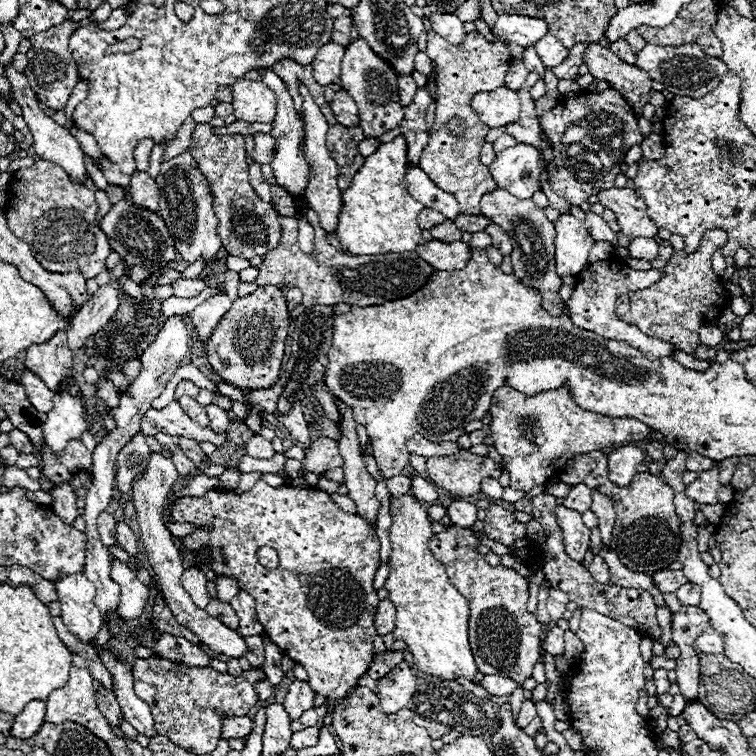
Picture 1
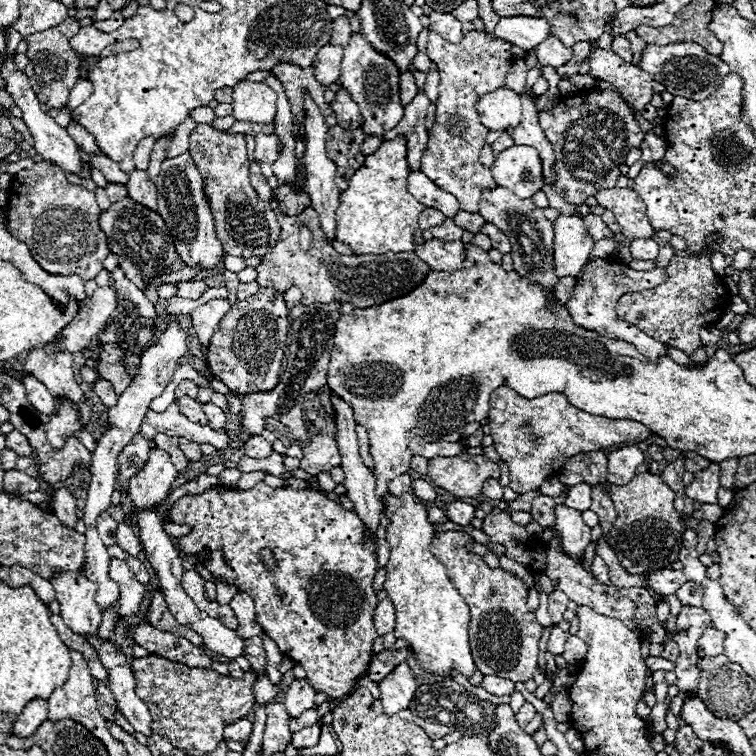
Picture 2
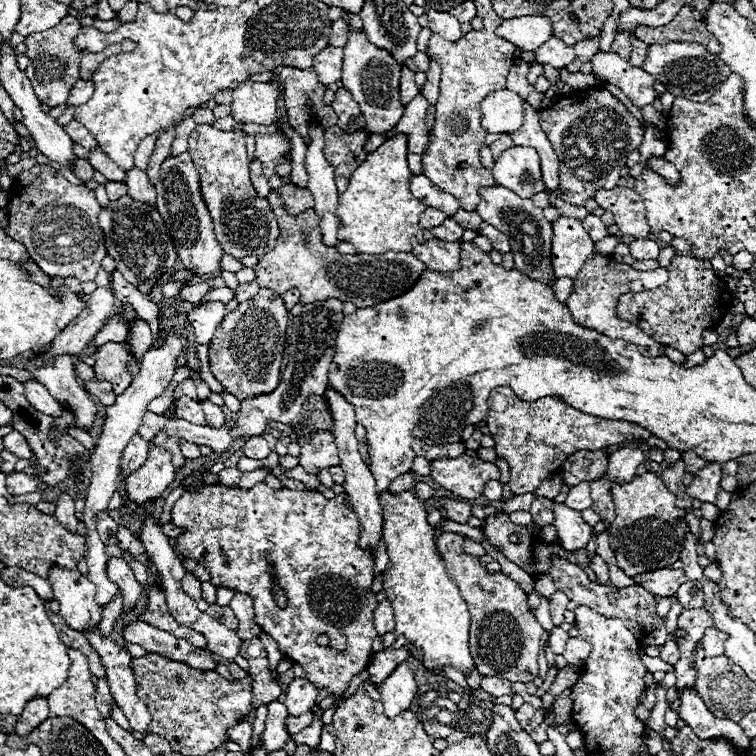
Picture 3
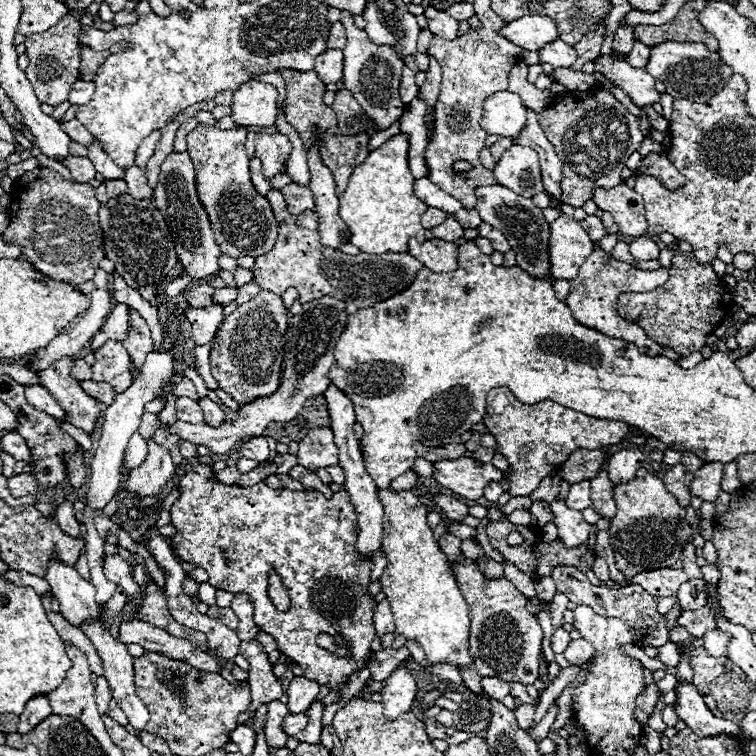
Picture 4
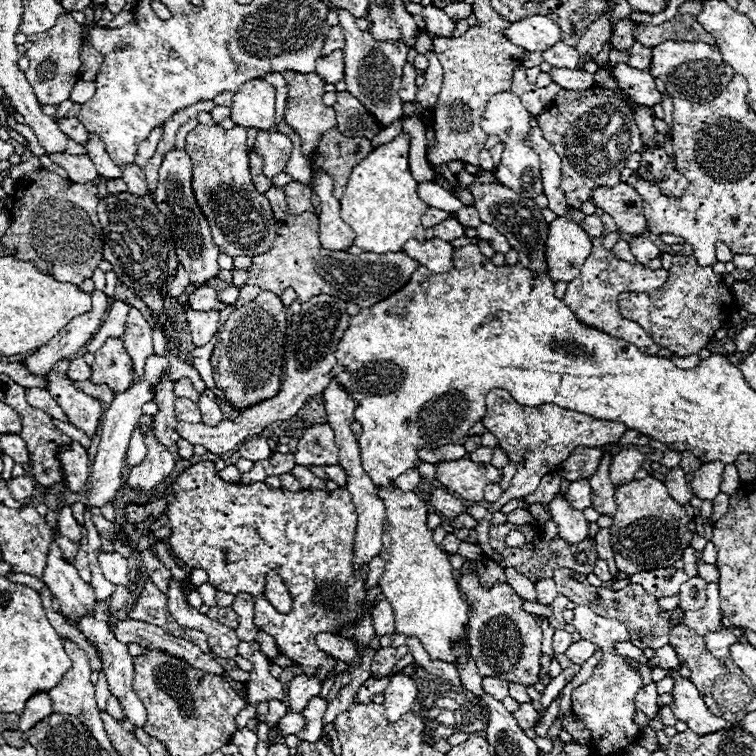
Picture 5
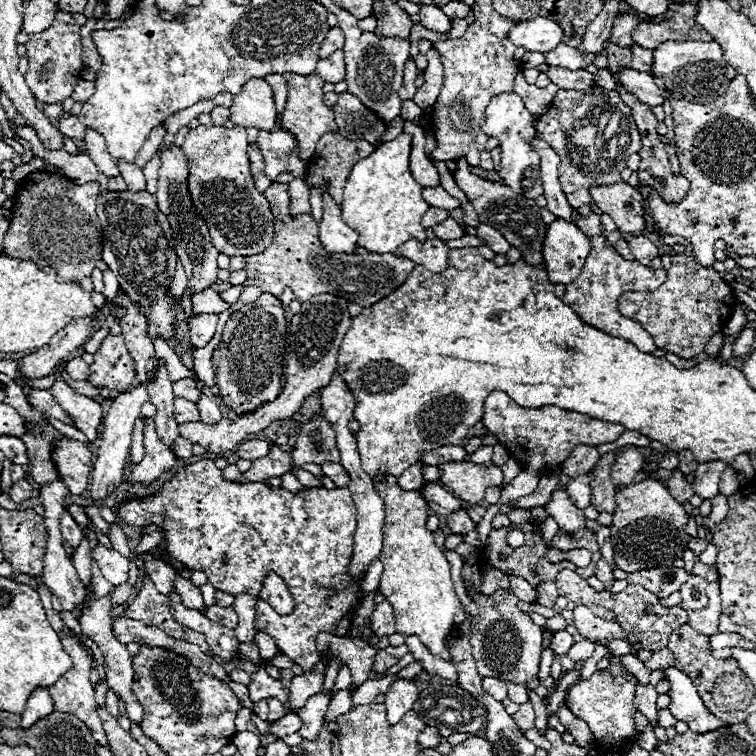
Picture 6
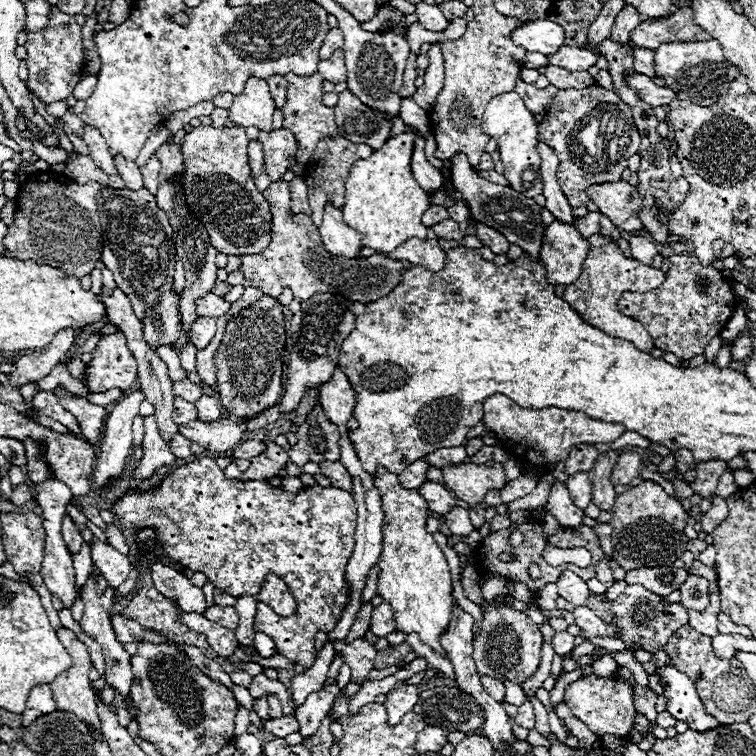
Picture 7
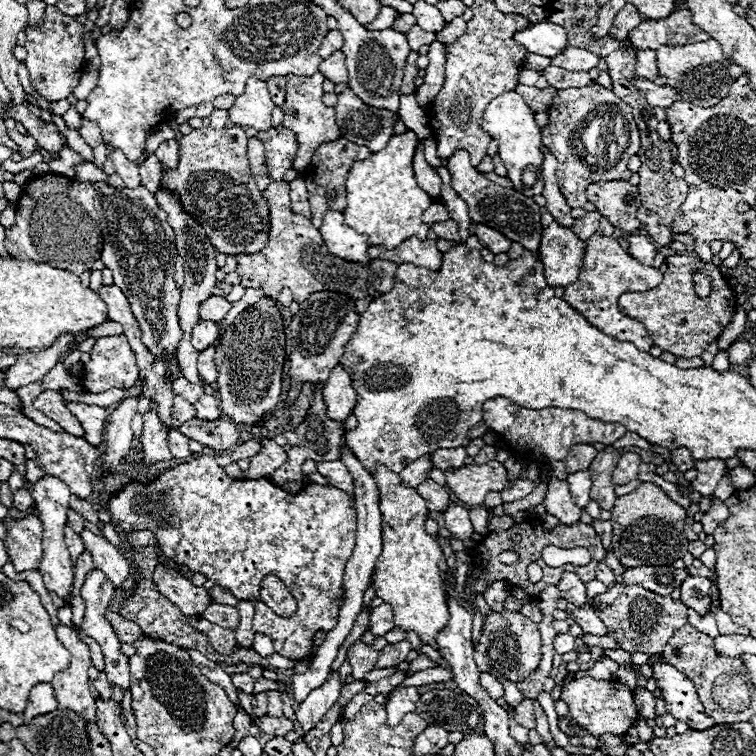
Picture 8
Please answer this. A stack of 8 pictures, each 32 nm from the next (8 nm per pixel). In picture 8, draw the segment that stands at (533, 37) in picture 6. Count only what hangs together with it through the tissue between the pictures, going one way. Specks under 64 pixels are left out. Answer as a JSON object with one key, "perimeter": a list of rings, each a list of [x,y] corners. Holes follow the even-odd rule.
{"perimeter":[[[536,22],[530,24],[530,28],[518,30],[514,40],[528,52],[552,58],[566,48],[566,30],[552,22]]]}

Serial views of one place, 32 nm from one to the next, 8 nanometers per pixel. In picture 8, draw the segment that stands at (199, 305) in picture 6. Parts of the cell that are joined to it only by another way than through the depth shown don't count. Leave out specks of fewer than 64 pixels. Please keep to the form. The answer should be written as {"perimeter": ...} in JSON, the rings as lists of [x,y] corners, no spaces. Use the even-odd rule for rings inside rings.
{"perimeter":[[[208,296],[204,302],[200,302],[200,308],[198,308],[198,312],[200,312],[200,318],[208,318],[208,320],[214,320],[214,322],[218,322],[218,320],[222,320],[224,316],[226,316],[226,312],[232,308],[232,304],[230,302],[226,302],[222,296]]]}

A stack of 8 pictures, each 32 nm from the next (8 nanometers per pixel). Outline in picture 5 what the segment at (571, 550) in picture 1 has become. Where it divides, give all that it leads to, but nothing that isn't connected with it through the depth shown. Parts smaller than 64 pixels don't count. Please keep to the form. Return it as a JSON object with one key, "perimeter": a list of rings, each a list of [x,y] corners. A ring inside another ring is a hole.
{"perimeter":[[[560,494],[548,502],[548,510],[552,520],[558,524],[558,536],[564,538],[568,544],[578,544],[588,536],[588,522],[580,510],[568,506],[568,500]]]}

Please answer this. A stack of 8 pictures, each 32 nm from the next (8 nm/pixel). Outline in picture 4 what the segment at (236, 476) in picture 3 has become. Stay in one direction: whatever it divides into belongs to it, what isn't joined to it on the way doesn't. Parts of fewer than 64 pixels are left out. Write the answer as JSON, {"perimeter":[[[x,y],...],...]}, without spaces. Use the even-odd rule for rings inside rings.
{"perimeter":[[[228,466],[228,468],[220,470],[216,476],[218,476],[218,480],[224,482],[224,484],[236,484],[238,478],[240,478],[240,470],[238,470],[236,466]]]}

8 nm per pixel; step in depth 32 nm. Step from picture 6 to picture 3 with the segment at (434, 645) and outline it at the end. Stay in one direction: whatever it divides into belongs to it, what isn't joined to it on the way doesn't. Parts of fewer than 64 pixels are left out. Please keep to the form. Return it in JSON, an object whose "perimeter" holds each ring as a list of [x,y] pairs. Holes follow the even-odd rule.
{"perimeter":[[[384,492],[380,502],[386,520],[384,542],[390,554],[390,566],[384,570],[384,592],[394,608],[394,634],[404,636],[422,650],[422,666],[426,670],[452,666],[462,674],[470,674],[474,670],[468,648],[470,612],[444,562],[434,554],[434,528],[426,520],[426,506],[412,492],[400,492],[398,496]]]}

